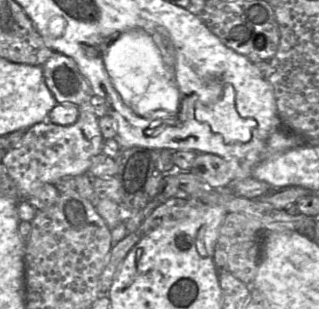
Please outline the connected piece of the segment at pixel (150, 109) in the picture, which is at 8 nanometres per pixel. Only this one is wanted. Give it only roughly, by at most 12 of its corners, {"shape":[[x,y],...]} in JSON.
{"shape":[[147,32],[108,46],[115,87],[131,92],[154,120],[179,109],[173,71]]}

